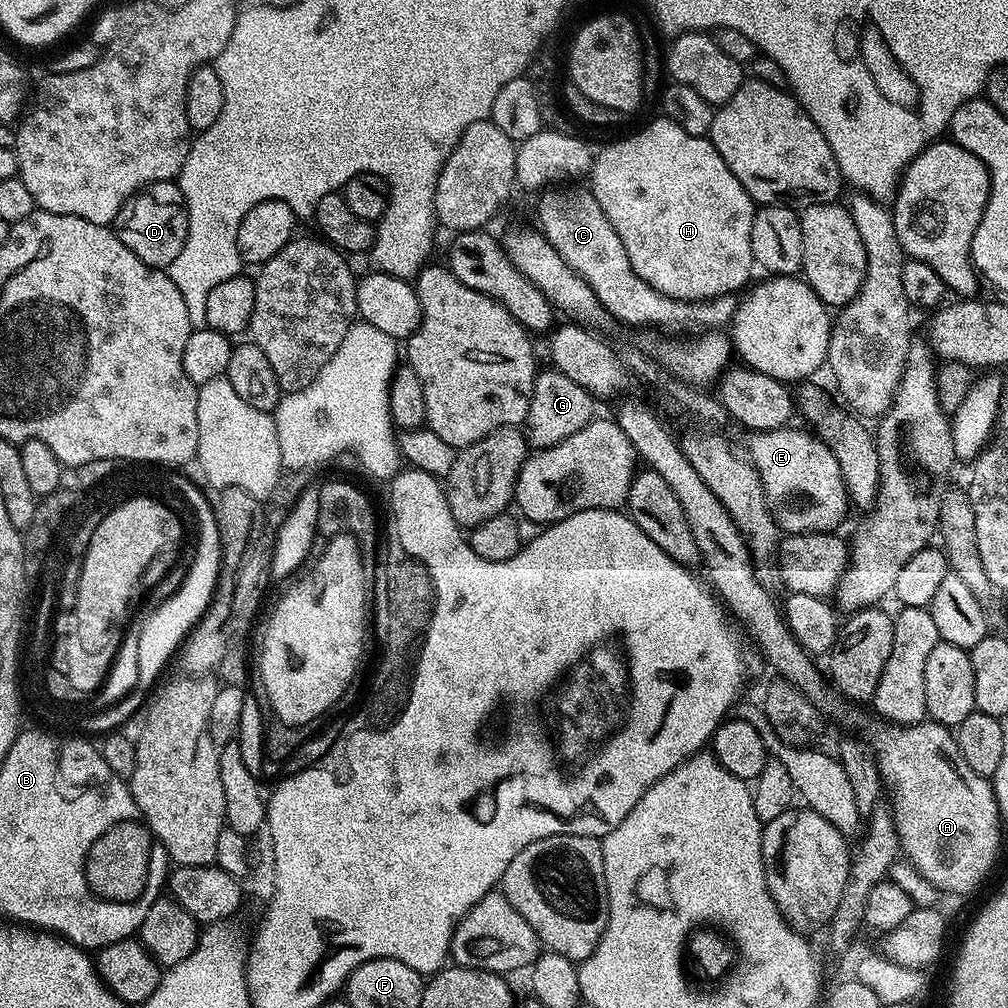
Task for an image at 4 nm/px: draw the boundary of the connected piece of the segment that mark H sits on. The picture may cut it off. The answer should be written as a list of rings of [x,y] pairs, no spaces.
[[[667,118],[659,119],[650,121],[641,132],[636,132],[633,136],[626,137],[625,140],[616,140],[613,144],[606,145],[600,153],[599,151],[595,153],[590,173],[592,194],[602,206],[602,211],[610,220],[610,225],[621,238],[634,273],[638,274],[638,277],[654,290],[668,295],[672,299],[692,301],[710,300],[720,295],[739,293],[753,279],[751,276],[754,261],[750,250],[750,226],[754,222],[757,205],[750,198],[750,194],[746,194],[742,182],[738,182],[738,178],[734,178],[734,174],[730,174],[730,166],[726,166],[726,162],[722,162],[722,154],[718,154],[718,150],[714,150],[712,142],[707,136],[686,134],[686,130],[682,130],[682,126],[678,126],[674,121]]]

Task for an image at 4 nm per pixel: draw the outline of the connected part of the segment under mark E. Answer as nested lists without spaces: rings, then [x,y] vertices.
[[[792,427],[754,432],[747,437],[746,456],[760,475],[762,490],[766,494],[766,506],[777,528],[784,534],[839,529],[844,515],[850,512],[850,501],[838,458],[834,458],[819,436],[811,431],[799,432]]]

